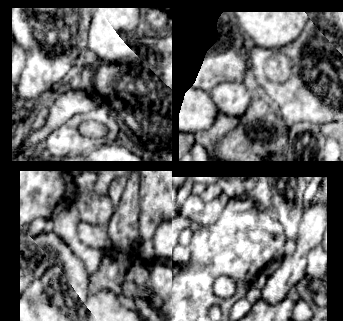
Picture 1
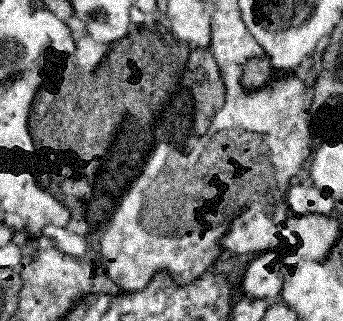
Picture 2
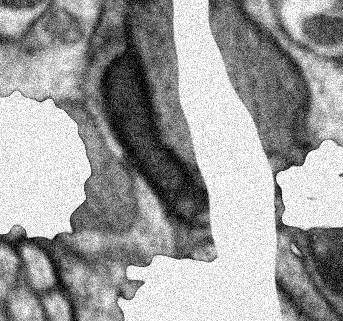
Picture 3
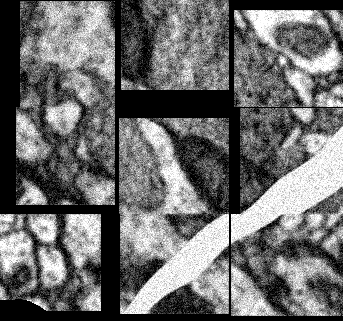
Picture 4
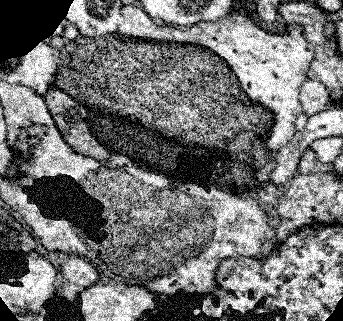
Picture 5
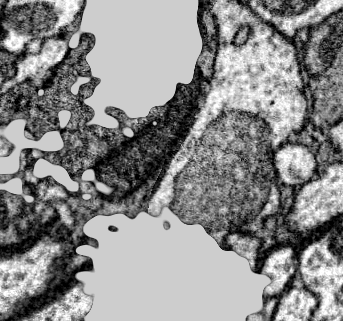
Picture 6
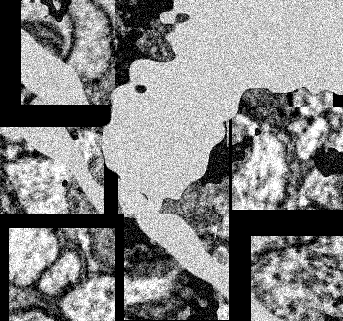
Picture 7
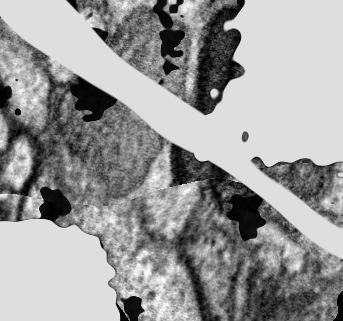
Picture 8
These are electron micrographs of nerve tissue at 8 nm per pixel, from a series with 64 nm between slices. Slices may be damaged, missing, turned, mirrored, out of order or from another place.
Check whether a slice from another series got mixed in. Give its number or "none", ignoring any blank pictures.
1

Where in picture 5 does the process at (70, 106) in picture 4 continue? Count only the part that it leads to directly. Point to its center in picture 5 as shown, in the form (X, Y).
(78, 275)

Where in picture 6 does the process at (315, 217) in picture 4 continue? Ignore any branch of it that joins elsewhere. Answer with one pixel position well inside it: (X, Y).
(53, 193)

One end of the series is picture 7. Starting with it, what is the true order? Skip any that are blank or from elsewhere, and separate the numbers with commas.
7, 2, 5, 3, 8, 6, 4

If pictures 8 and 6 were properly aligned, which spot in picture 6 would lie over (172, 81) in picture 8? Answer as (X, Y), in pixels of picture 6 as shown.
(199, 162)

